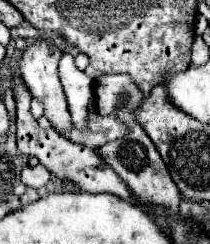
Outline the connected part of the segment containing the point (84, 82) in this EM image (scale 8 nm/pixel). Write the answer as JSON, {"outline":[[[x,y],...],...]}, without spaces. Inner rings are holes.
{"outline":[[[64,52],[60,58],[60,80],[68,98],[72,122],[78,128],[86,126],[86,114],[88,114],[88,102],[92,100],[92,80],[76,68],[74,56],[70,52]]]}

